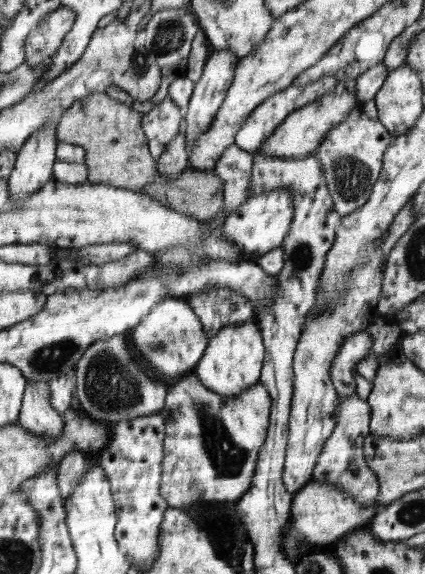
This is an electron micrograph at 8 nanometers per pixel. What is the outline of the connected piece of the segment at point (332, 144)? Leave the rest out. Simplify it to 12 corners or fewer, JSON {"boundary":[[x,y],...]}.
{"boundary":[[362,106],[318,150],[335,210],[368,201],[393,137]]}

